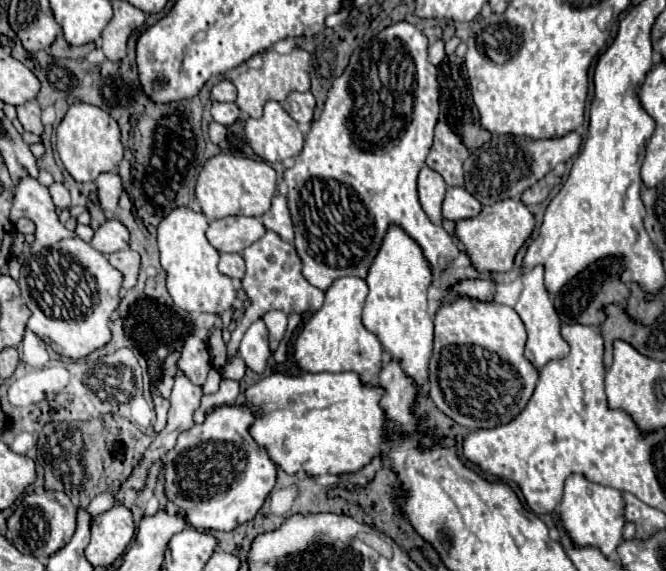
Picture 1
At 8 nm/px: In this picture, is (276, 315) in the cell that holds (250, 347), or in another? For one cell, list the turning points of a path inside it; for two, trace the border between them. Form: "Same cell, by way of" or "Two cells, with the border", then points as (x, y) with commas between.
Two cells, with the border (262, 319), (265, 322), (265, 325), (268, 329), (268, 342), (272, 355)

